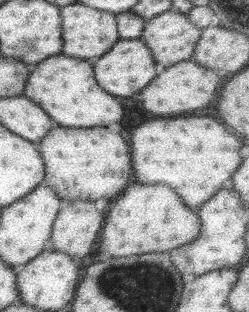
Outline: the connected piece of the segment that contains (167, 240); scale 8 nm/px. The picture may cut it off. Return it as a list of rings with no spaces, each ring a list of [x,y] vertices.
[[[129,185],[127,195],[123,195],[113,203],[111,211],[107,213],[107,219],[102,225],[101,245],[99,251],[101,255],[107,255],[111,258],[121,258],[147,253],[166,253],[183,245],[191,244],[200,234],[200,221],[198,213],[187,207],[186,203],[181,201],[181,197],[167,185]]]

